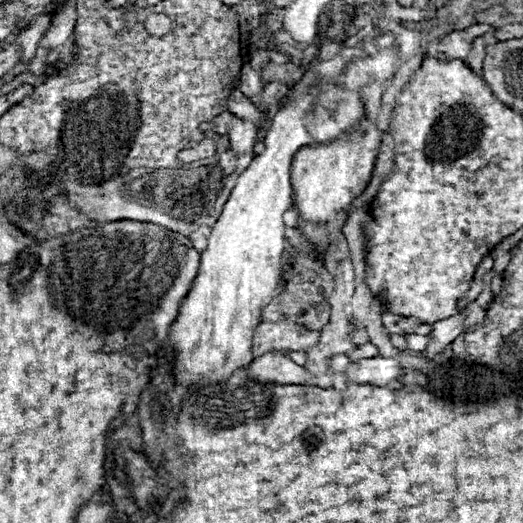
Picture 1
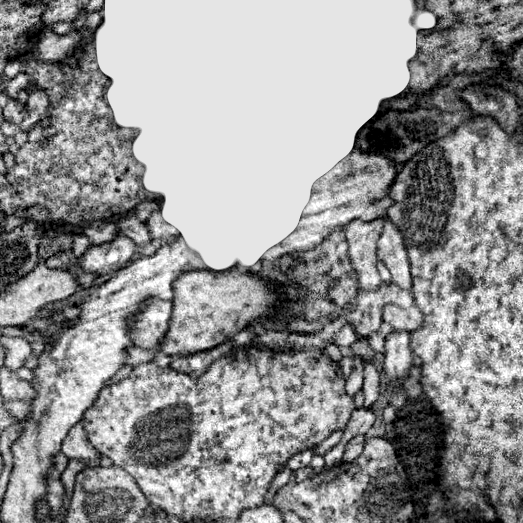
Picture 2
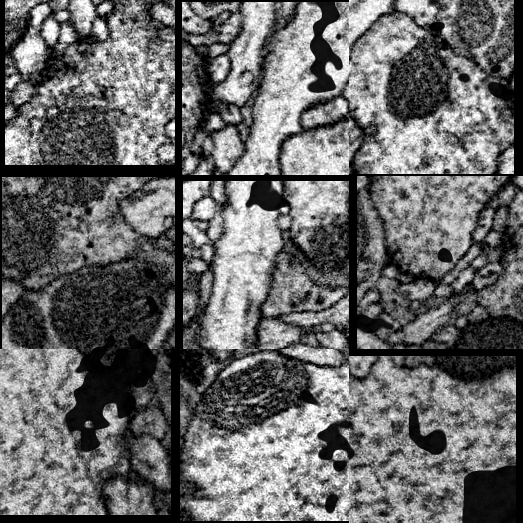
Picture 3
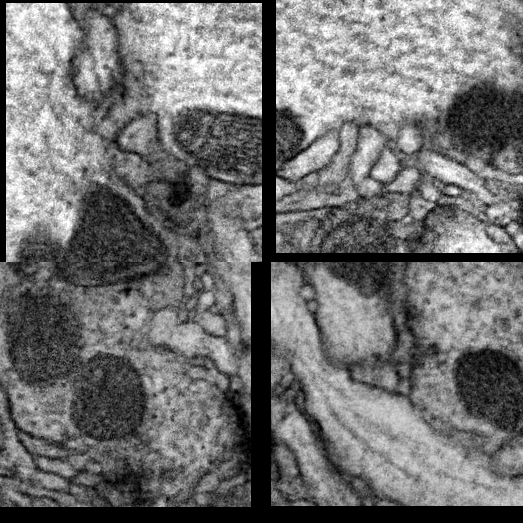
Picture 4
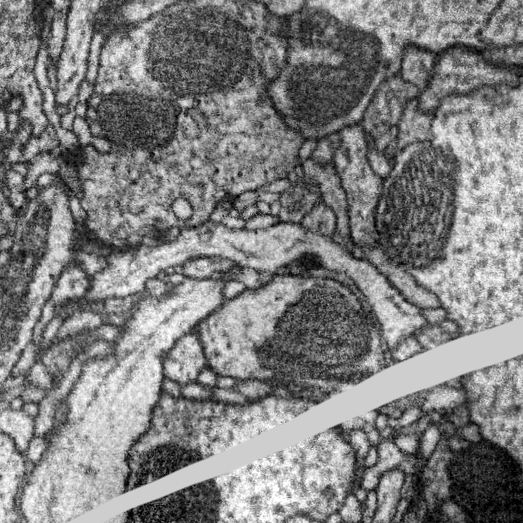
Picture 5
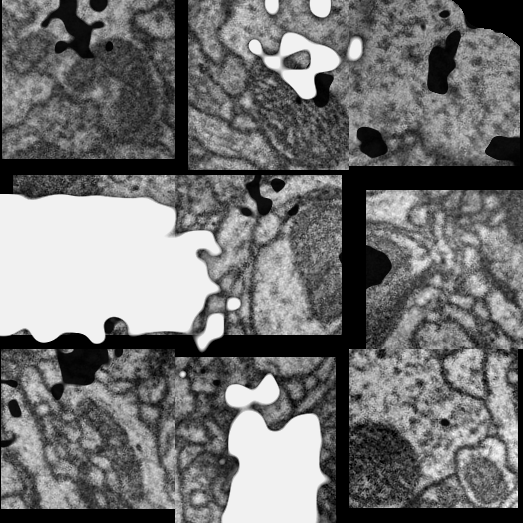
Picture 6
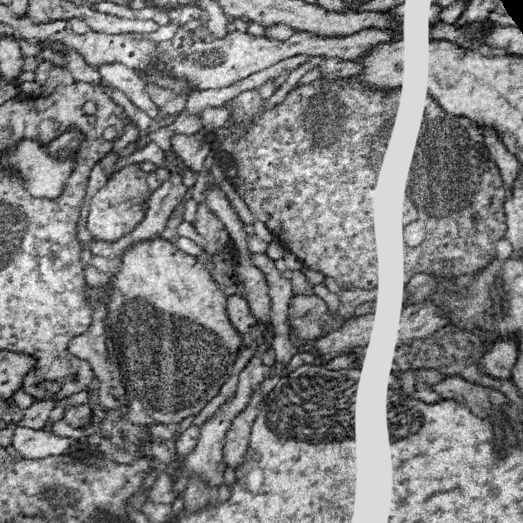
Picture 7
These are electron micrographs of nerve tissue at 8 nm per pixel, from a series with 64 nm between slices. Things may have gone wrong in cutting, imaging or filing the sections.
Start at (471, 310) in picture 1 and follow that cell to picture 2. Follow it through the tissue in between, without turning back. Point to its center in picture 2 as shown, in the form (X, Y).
(355, 449)

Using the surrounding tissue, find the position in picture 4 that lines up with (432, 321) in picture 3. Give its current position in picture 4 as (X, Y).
(433, 164)

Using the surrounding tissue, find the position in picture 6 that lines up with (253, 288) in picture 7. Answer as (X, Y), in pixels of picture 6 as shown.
(233, 232)

